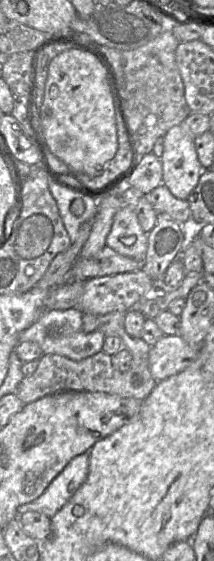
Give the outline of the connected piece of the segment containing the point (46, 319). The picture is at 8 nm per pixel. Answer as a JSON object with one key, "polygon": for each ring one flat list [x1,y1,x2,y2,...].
{"polygon":[[76,307,64,310,44,311,40,318,19,334,18,343,34,342,43,354,57,354,80,361,102,351,105,335,97,329,90,333,82,330,83,313]]}

